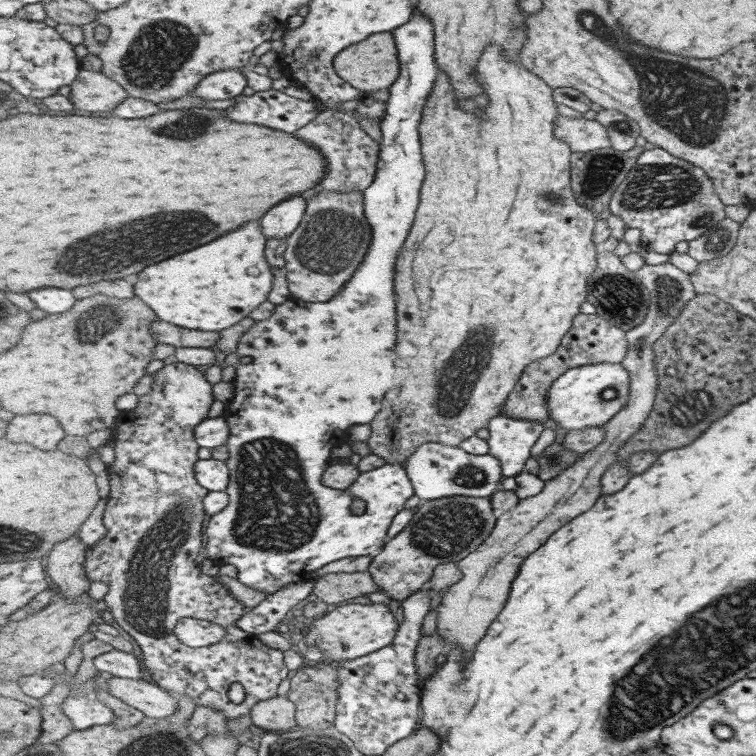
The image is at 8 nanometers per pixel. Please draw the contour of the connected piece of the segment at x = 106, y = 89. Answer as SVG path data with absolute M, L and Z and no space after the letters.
M82 71L69 86L74 108L91 112L112 112L129 98L129 91L116 79L99 71Z

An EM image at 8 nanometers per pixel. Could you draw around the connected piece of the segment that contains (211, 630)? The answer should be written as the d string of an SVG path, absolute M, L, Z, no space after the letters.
M185 617L178 622L176 636L187 647L211 646L223 640L225 630L219 623L198 618Z

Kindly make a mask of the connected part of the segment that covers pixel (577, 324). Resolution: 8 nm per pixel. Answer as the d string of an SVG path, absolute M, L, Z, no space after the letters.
M597 313L578 314L573 320L573 326L564 336L559 348L551 356L534 362L523 376L519 384L513 389L512 396L505 401L501 414L511 418L528 419L529 422L541 422L545 424L549 420L549 390L553 383L569 369L594 365L597 363L621 363L629 352L630 344L628 333L625 330L611 326Z

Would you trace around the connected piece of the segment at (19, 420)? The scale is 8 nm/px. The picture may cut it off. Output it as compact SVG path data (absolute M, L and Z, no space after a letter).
M50 414L15 416L9 424L9 440L29 442L41 450L55 450L65 438L64 426Z

